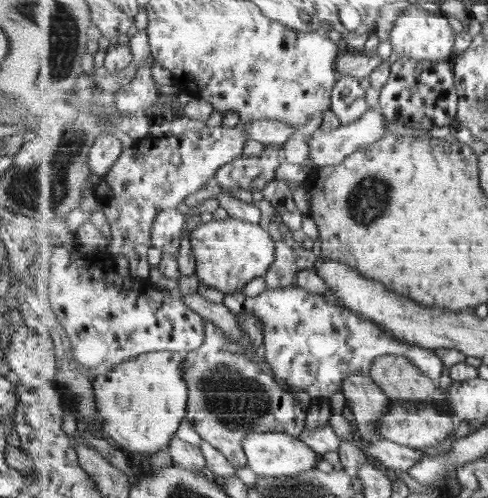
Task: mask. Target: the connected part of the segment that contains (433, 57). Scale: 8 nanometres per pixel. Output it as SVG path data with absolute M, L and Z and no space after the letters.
M417 3L402 11L390 32L389 42L399 57L417 61L452 61L455 57L456 34L442 13L425 10Z

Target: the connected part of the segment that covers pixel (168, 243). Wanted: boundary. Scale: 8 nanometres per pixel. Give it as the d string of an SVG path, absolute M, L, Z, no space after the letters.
M165 209L159 213L152 228L153 247L163 254L179 253L182 247L185 215L178 209Z

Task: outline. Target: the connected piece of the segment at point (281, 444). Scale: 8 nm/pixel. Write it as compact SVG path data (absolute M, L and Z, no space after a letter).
M283 431L254 432L243 443L247 455L248 467L261 477L296 477L318 466L321 456L300 437L294 437Z

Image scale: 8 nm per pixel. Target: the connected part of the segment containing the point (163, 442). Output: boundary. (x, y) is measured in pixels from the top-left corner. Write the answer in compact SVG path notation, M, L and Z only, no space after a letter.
M173 351L146 352L94 378L95 411L103 438L115 439L129 457L168 448L187 416L190 388L181 370L182 356Z

